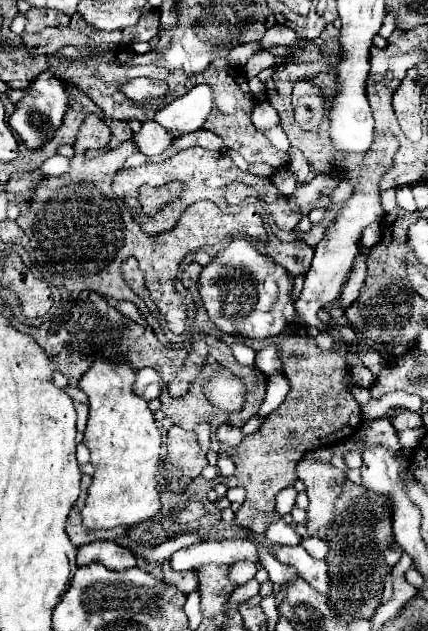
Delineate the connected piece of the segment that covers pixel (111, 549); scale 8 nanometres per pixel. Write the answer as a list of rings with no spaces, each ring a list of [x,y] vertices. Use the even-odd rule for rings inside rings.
[[[97,540],[97,542],[79,546],[77,566],[85,566],[91,562],[99,562],[99,564],[107,566],[109,570],[125,570],[125,568],[135,566],[135,556],[131,554],[131,550],[127,550],[115,542]]]

